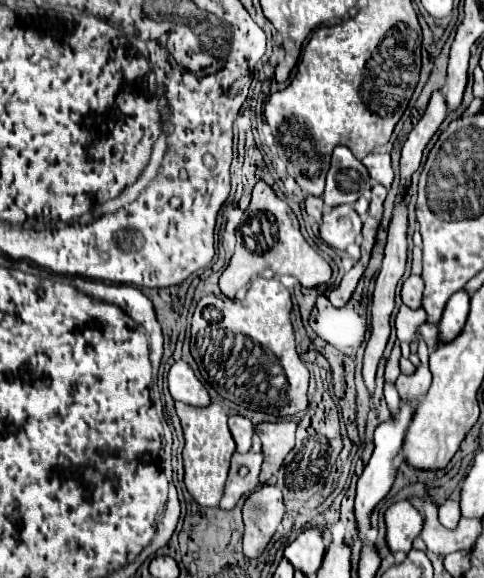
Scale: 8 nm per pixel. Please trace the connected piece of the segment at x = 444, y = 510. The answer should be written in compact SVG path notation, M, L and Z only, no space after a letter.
M446 500L444 504L440 504L440 522L446 526L446 528L456 528L458 522L460 522L460 504L456 500Z

